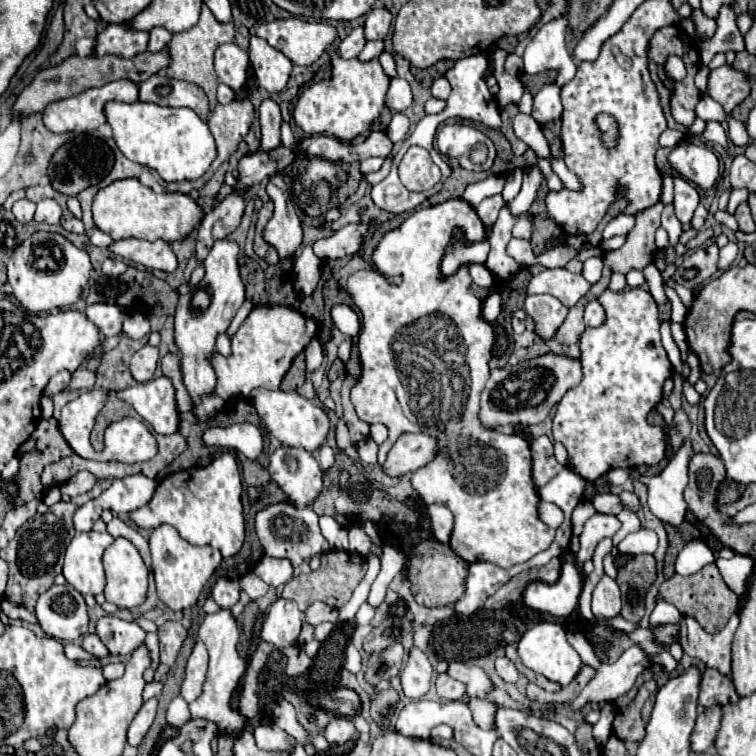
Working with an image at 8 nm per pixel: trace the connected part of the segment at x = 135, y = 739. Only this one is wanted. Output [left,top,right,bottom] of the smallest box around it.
[127,698,157,746]

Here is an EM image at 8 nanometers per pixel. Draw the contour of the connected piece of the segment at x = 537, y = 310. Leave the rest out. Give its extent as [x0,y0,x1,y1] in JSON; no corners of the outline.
[525,294,567,338]

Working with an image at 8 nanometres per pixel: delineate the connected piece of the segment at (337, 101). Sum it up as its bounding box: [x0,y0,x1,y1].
[293,54,389,142]

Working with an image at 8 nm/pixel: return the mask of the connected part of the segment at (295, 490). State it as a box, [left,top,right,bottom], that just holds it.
[269,446,323,508]

